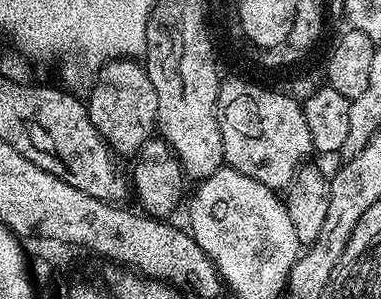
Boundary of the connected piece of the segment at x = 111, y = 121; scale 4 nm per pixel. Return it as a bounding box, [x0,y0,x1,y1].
[87,59,159,158]

